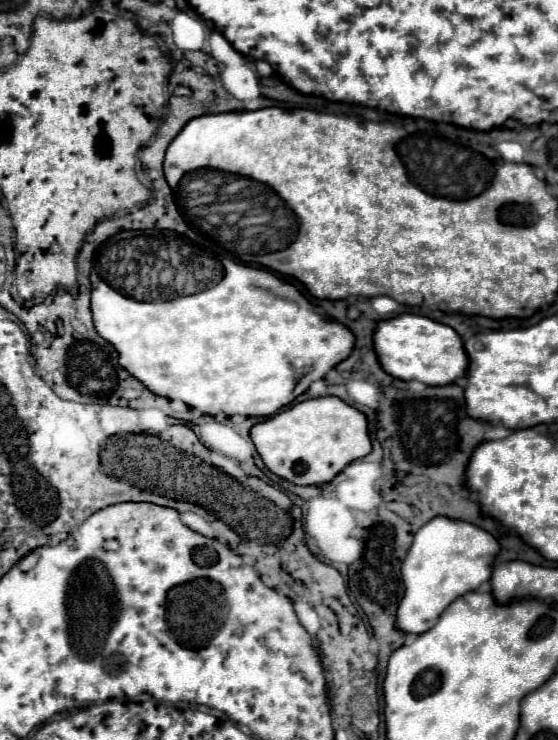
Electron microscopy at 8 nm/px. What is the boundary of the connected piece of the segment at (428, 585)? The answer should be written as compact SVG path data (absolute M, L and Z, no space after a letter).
M447 516L429 520L417 534L403 562L405 596L399 602L397 622L403 632L423 634L443 614L443 610L459 596L487 586L493 574L493 562L501 546L487 530Z

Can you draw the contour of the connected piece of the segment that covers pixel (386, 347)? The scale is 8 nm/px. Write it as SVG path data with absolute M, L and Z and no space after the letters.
M401 314L385 320L379 324L373 340L383 370L405 382L419 380L427 386L447 386L453 384L455 378L467 376L469 358L467 350L463 350L463 338L451 326L435 322L427 316Z

